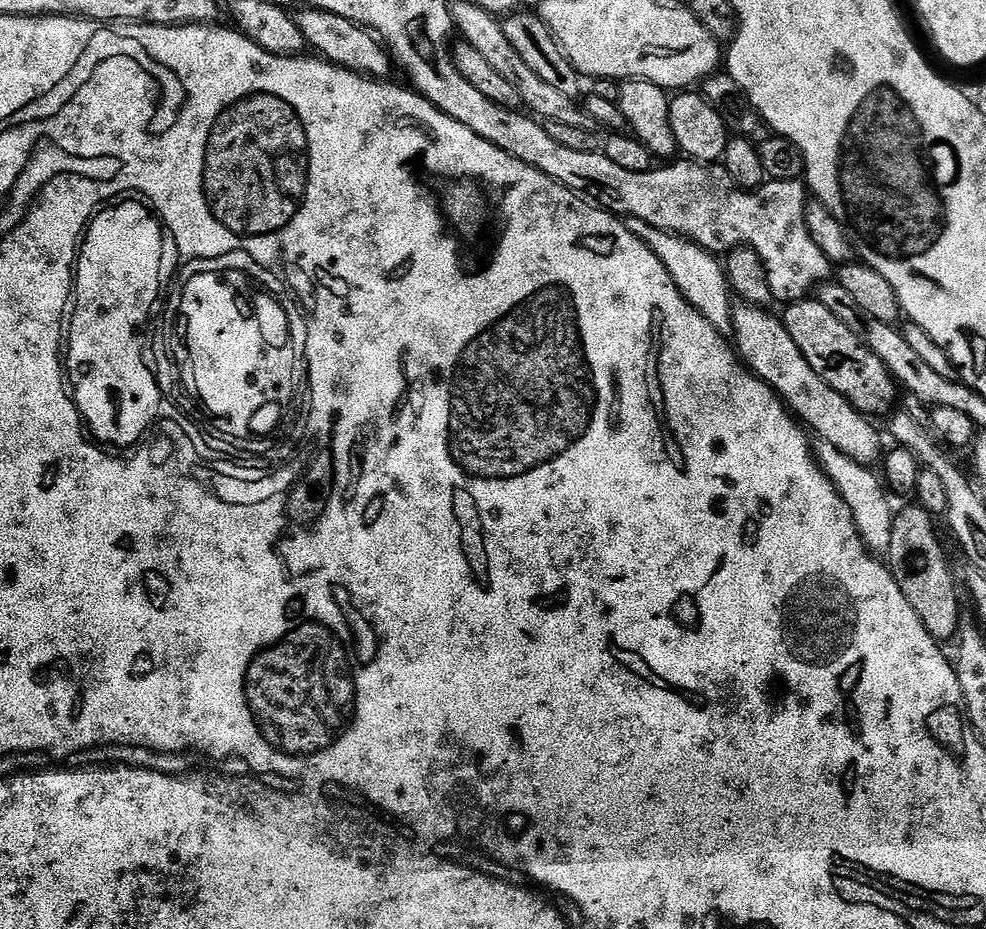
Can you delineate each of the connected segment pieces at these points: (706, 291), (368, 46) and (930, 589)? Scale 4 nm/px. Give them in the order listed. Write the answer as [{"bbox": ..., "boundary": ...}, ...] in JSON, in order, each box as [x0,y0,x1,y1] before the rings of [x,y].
[{"bbox":[627,219,734,333],"boundary":[[[629,219],[627,226],[639,240],[650,246],[650,250],[654,250],[654,254],[658,254],[662,266],[666,266],[670,278],[674,278],[674,286],[678,286],[685,302],[694,310],[698,310],[698,314],[702,314],[702,318],[706,318],[710,326],[714,326],[719,332],[731,333],[734,296],[728,287],[723,263],[713,253],[684,236],[663,232],[641,220]]]},{"bbox":[294,8,394,78],"boundary":[[[317,8],[297,11],[294,19],[298,30],[302,30],[305,45],[317,57],[329,60],[331,64],[336,64],[339,68],[348,68],[351,72],[373,78],[387,77],[387,72],[394,68],[394,61],[388,49],[369,29],[359,27],[338,14],[330,14],[326,10]]]},{"bbox":[886,502,960,642],"boundary":[[[912,502],[909,508],[904,508],[892,517],[892,534],[890,546],[886,553],[886,563],[892,569],[894,578],[906,594],[906,602],[914,606],[914,614],[922,618],[922,626],[938,642],[944,640],[955,641],[960,631],[960,596],[956,593],[958,576],[952,573],[952,564],[944,553],[944,544],[936,533],[937,521],[920,507],[919,503]]]}]

